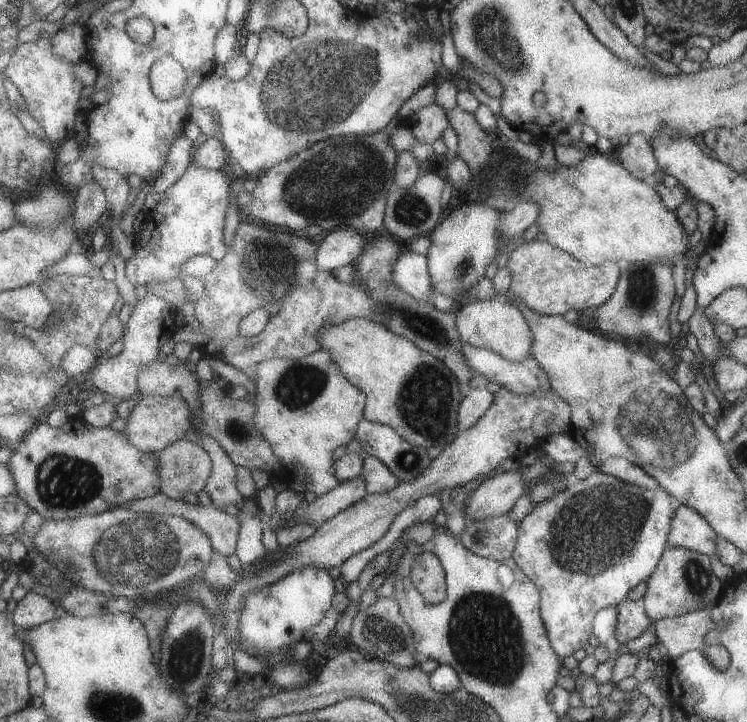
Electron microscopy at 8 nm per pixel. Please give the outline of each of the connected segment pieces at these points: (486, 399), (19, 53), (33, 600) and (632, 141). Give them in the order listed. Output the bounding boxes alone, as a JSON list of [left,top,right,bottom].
[[457,387,495,432],[5,36,87,148],[12,592,58,631],[613,134,659,180]]

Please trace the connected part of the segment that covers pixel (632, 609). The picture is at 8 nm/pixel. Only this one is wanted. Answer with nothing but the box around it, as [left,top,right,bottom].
[616,598,652,644]

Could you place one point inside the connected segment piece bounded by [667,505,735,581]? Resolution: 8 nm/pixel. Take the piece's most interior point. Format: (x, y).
(688, 529)

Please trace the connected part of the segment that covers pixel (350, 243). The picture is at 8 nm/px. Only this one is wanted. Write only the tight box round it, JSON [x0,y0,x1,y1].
[317,229,367,271]

